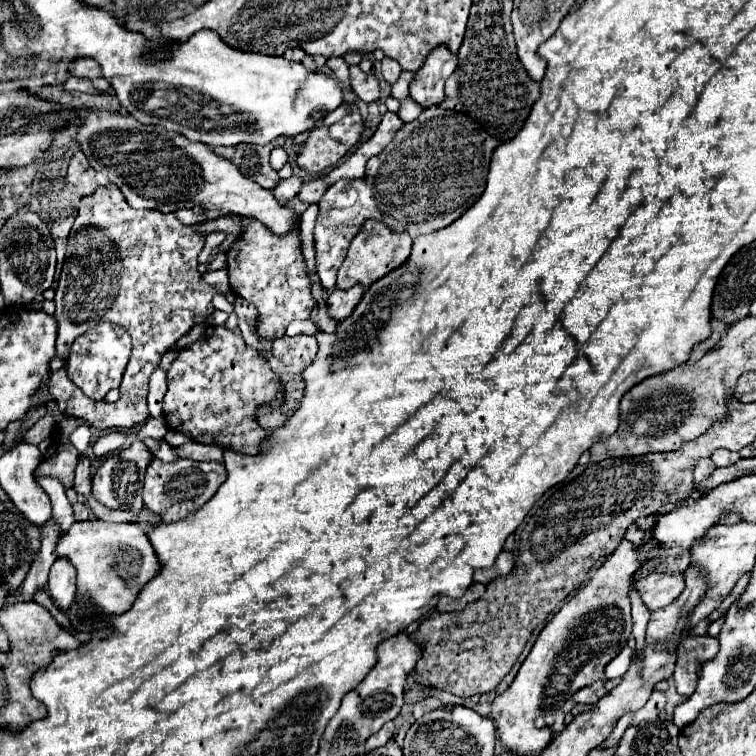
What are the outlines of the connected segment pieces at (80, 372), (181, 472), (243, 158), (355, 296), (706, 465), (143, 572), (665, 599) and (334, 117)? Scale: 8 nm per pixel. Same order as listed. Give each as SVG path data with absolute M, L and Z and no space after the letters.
M100 323L100 325L90 327L84 335L80 335L72 343L68 359L66 359L66 375L89 398L97 401L104 400L110 389L116 389L120 385L128 357L130 357L128 331L120 329L120 325Z
M154 459L148 469L146 469L146 479L144 479L144 507L154 511L156 515L162 517L164 523L180 521L188 513L194 513L200 509L206 501L212 499L216 489L226 481L226 469L220 463L198 463L192 459L176 459L170 463L164 463L160 459Z
M278 137L264 147L262 145L246 145L246 143L236 145L236 147L216 147L216 155L230 159L242 171L242 175L252 177L258 185L272 191L276 187L276 183L280 181L280 177L270 167L268 157L270 157L270 151L274 147L282 147L284 141L286 141L284 137Z
M354 285L352 289L348 291L342 291L342 289L334 289L332 295L328 295L328 315L334 319L334 321L344 321L350 317L352 309L356 309L356 305L360 303L360 297L364 293L364 287L362 285Z
M700 459L696 463L696 467L694 467L694 479L696 479L696 483L702 483L704 479L708 479L714 469L716 469L716 465L710 459Z
M100 519L74 523L68 533L60 535L58 557L66 557L78 571L78 593L90 595L92 601L110 615L126 613L136 599L136 593L156 573L160 573L160 559L148 541L146 527L136 523L106 523Z
M650 573L636 581L636 587L650 611L670 605L684 591L682 573Z
M343 103L340 107L328 113L328 115L326 115L326 117L323 119L323 123L325 125L332 125L333 123L341 120L349 112L350 112L349 105L347 103Z

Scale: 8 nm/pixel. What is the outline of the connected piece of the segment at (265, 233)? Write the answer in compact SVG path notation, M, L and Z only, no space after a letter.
M250 221L228 249L228 275L230 289L238 293L238 297L254 303L260 311L258 335L284 335L290 321L308 319L316 307L316 299L312 297L312 281L308 277L296 233L276 237L260 221Z

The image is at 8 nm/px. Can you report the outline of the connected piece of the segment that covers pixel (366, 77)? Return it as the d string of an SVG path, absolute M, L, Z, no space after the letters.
M352 65L352 67L350 67L350 85L352 85L352 91L354 91L362 101L372 103L372 101L378 99L380 85L378 85L376 75L364 73L358 65Z

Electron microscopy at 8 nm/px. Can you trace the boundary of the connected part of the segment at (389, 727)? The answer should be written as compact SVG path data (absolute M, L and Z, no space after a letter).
M388 721L388 723L378 731L378 733L374 733L374 735L366 741L366 751L386 745L386 743L392 739L392 735L394 735L394 723L392 723L392 721Z

